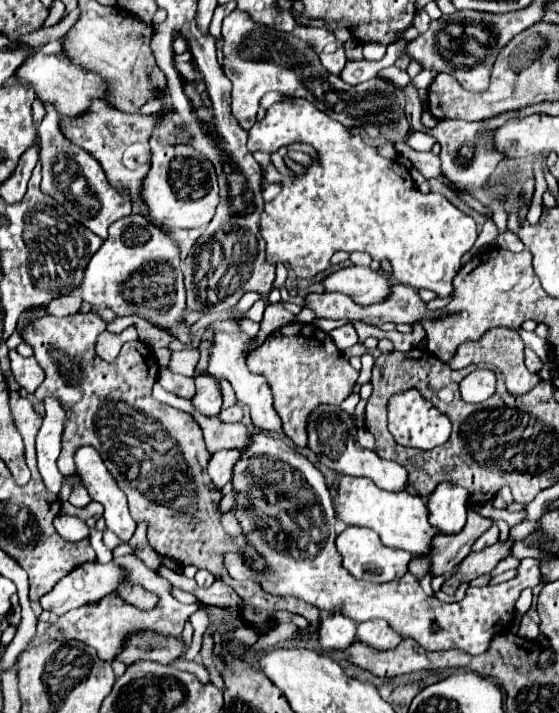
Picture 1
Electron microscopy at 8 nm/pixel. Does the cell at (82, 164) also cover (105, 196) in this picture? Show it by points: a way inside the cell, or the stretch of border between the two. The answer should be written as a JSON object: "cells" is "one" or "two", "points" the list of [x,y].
{"cells":"one","points":[[95,181]]}

